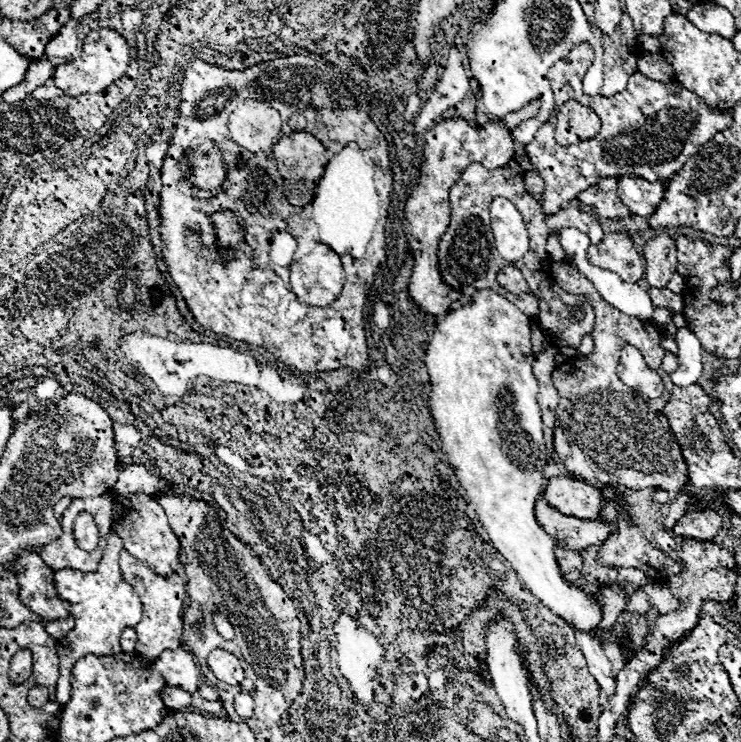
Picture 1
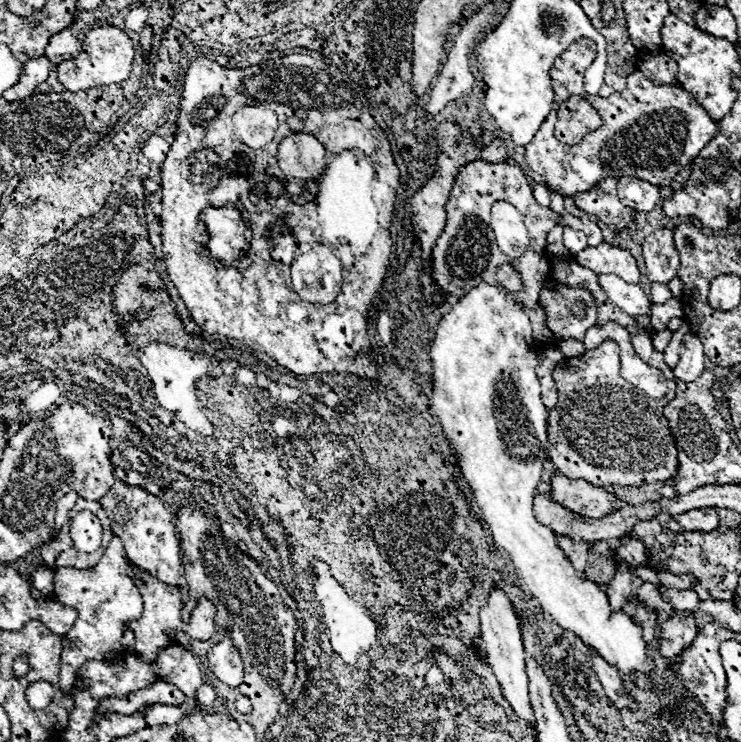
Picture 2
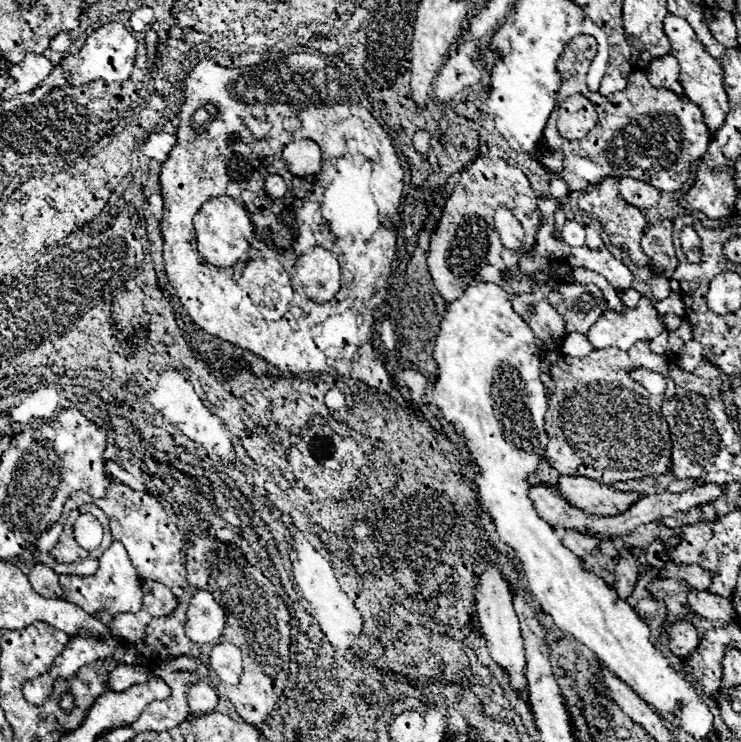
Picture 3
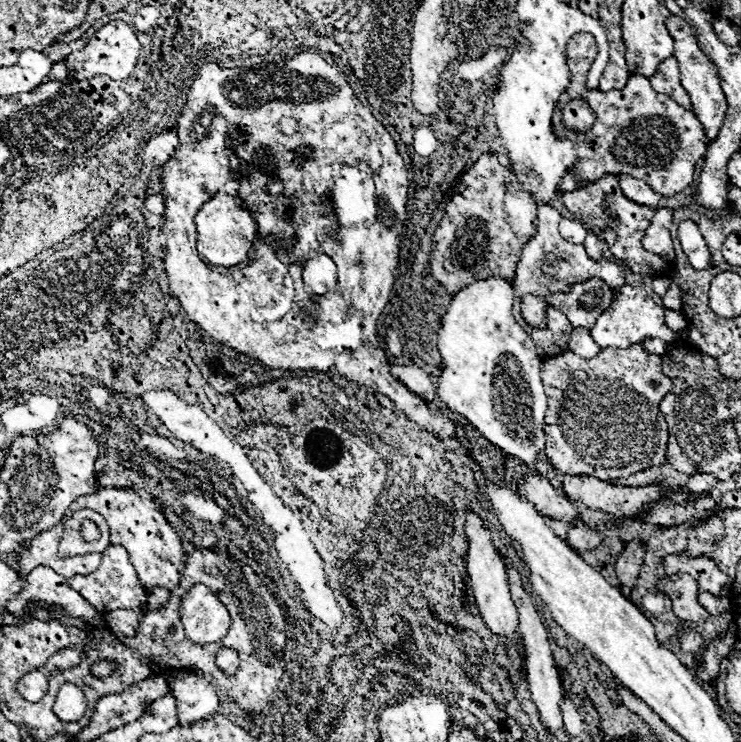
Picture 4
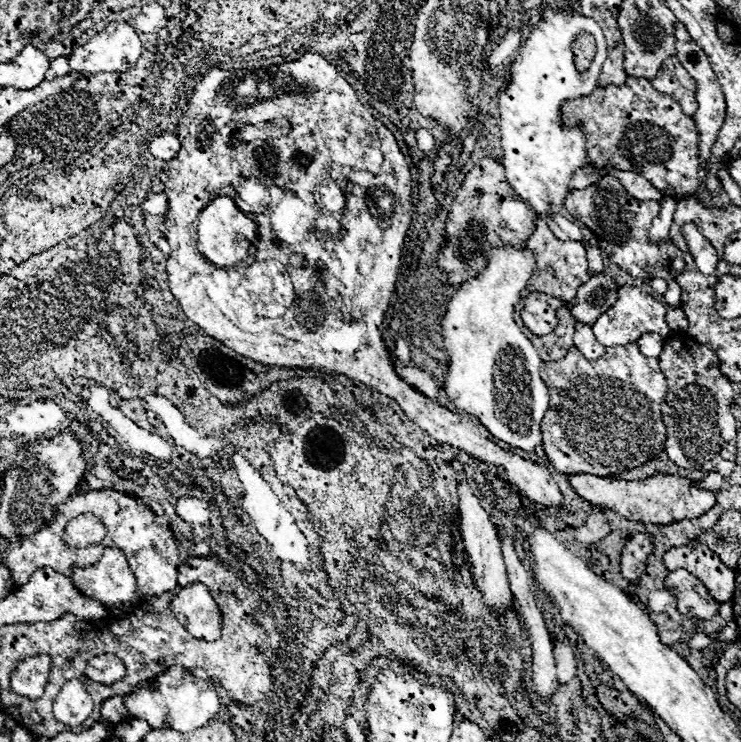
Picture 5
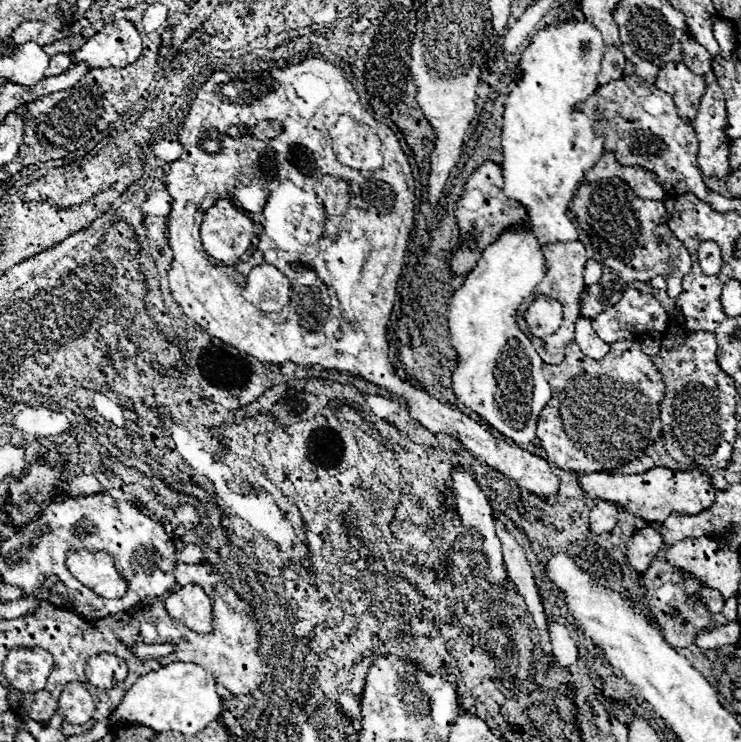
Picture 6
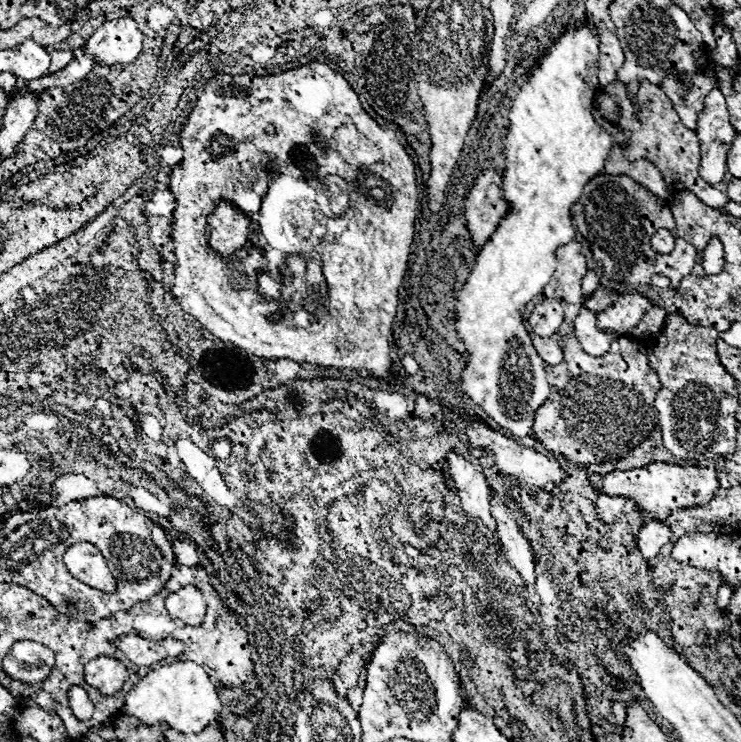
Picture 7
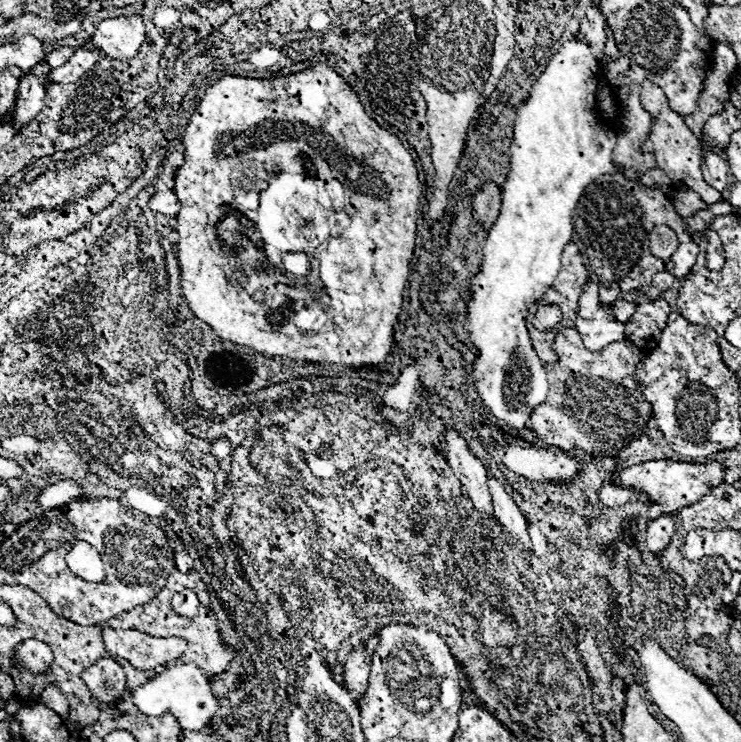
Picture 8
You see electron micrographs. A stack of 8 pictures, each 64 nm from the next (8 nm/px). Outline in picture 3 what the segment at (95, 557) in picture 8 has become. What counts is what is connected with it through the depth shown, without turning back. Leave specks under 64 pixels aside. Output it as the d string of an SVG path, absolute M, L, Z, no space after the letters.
M116 540L102 554L96 574L92 574L92 576L60 574L58 580L60 580L60 588L66 594L66 598L64 598L66 602L72 602L72 604L80 606L88 616L100 620L106 626L112 624L112 618L116 614L124 614L124 612L134 612L136 614L136 612L142 610L142 588L140 588L138 572L134 568L134 564L130 562L124 546Z

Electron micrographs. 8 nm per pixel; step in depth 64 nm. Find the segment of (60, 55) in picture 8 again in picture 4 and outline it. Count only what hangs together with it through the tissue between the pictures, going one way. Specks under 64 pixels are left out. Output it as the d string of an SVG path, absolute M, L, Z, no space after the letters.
M54 62L50 74L46 76L46 82L64 82L66 80L66 66L62 62Z

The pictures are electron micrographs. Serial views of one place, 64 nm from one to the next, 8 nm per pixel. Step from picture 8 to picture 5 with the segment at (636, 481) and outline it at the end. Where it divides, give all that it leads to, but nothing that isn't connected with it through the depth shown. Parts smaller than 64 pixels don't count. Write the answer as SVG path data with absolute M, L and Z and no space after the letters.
M574 474L568 476L568 482L572 490L584 498L586 502L612 510L626 520L650 524L666 524L666 522L676 522L678 518L698 518L698 514L706 514L710 506L714 506L714 494L700 490L686 478L676 478L676 476L666 476L666 474L656 474L652 478L646 478L642 482L624 482L624 480L614 480L614 478L600 478L592 474Z

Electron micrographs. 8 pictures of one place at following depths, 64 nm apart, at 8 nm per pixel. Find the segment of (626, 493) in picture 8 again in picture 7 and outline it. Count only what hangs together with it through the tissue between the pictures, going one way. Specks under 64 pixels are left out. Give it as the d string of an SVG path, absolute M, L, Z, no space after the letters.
M600 494L598 500L596 500L596 514L602 522L612 524L612 522L616 522L616 518L622 512L624 504L626 504L624 498L610 498L610 496Z

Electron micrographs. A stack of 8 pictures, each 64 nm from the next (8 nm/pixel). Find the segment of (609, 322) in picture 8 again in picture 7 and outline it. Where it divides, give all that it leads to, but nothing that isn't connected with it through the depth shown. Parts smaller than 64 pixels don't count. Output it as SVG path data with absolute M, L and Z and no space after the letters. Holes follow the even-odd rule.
M588 270L588 272L584 274L584 280L582 280L582 292L584 292L584 296L594 294L594 290L598 288L598 282L600 282L598 270ZM584 306L580 310L580 314L574 320L574 332L576 338L582 346L582 350L586 350L586 354L590 356L602 356L610 350L610 342L614 338L618 338L616 334L604 334L596 328L596 314L588 312Z

